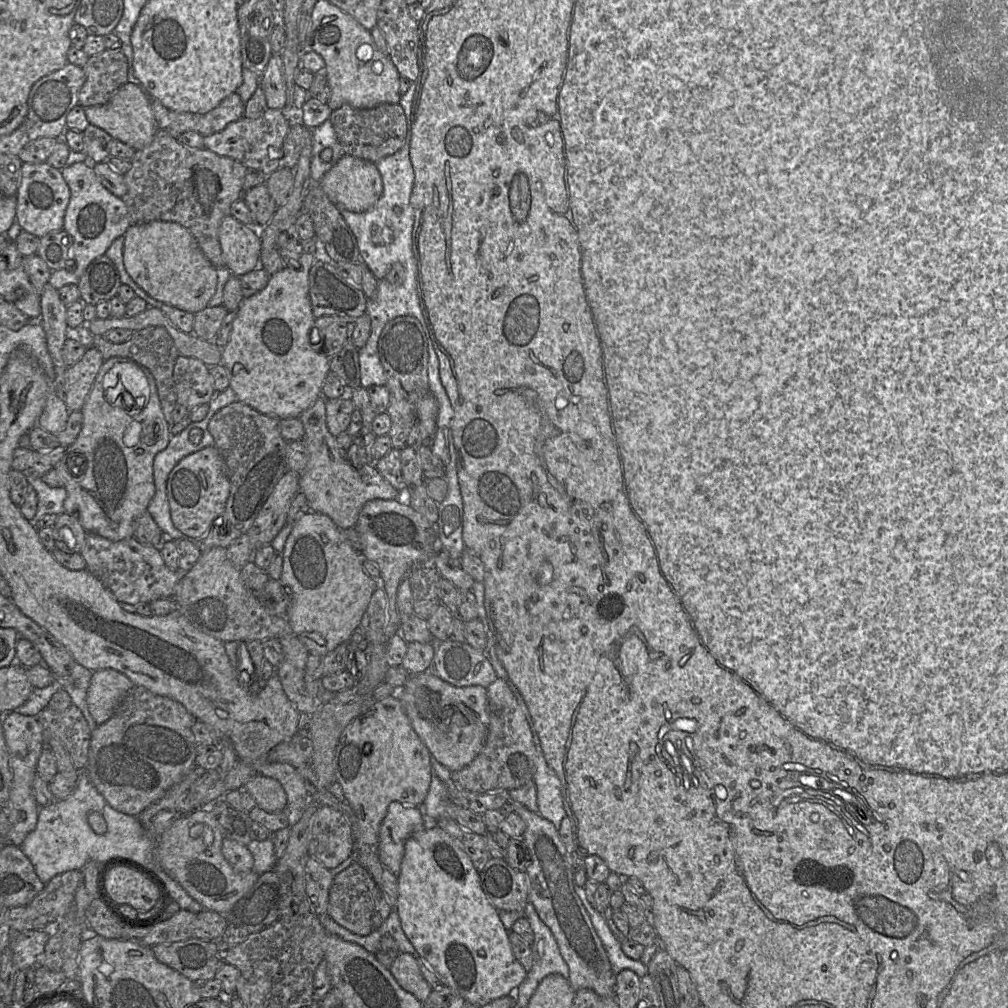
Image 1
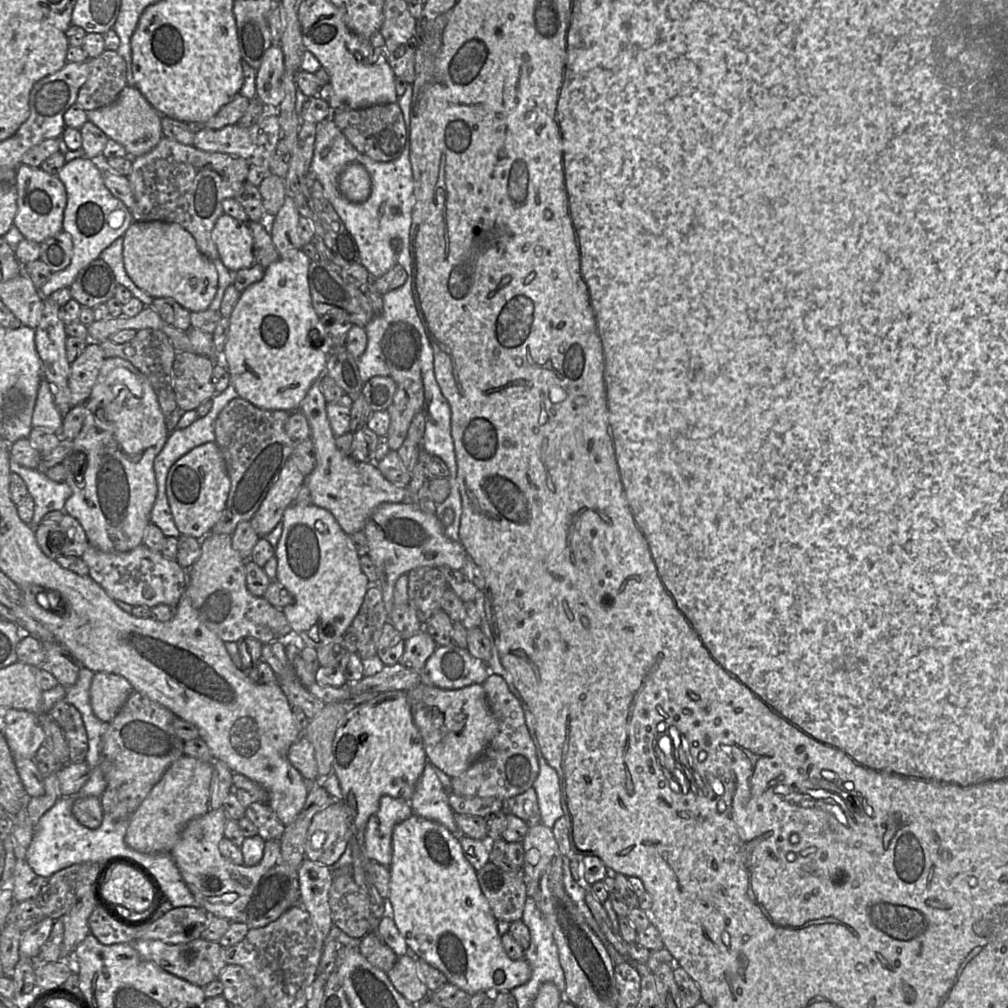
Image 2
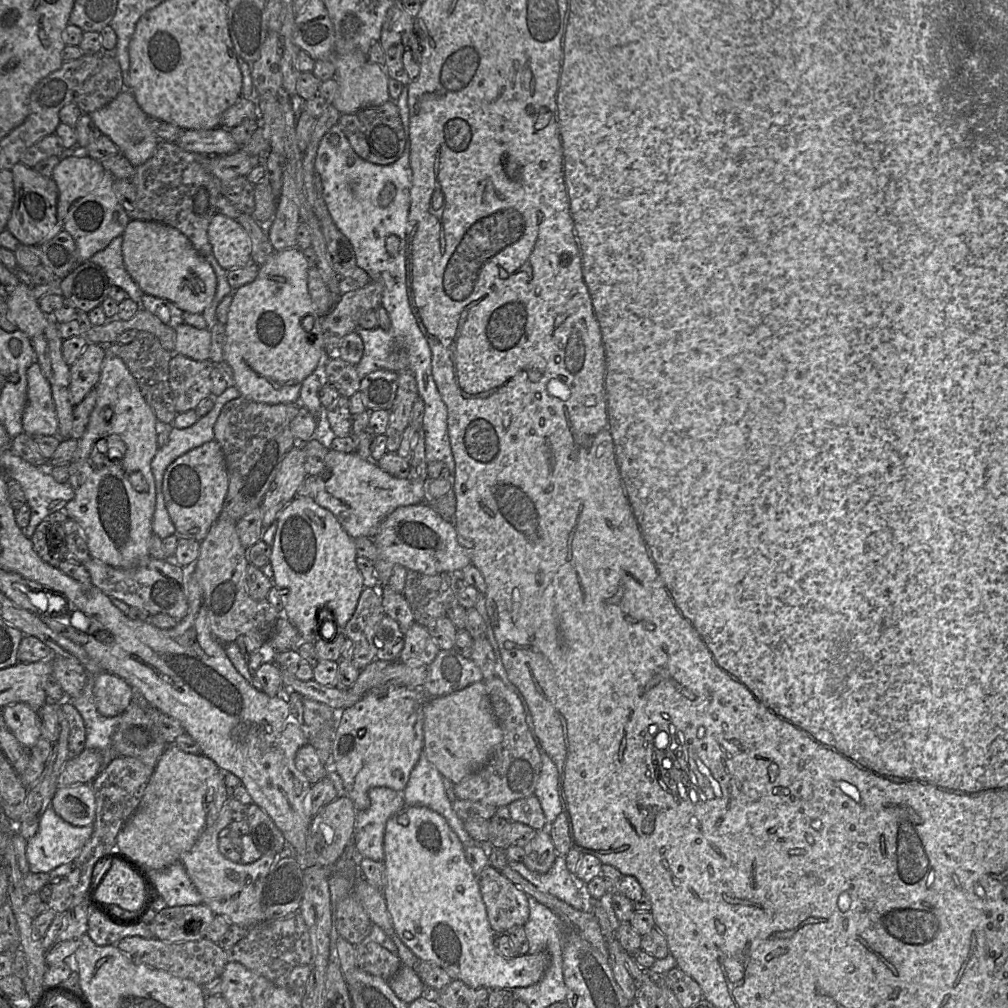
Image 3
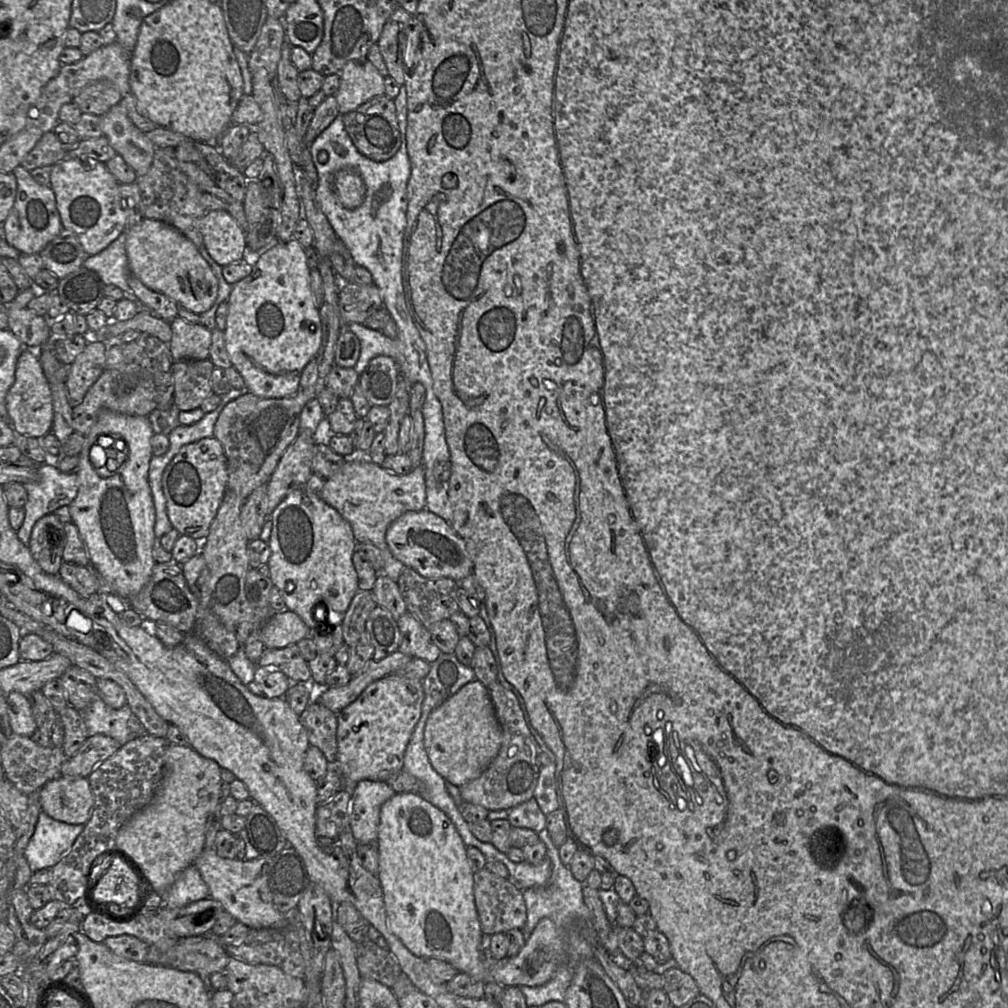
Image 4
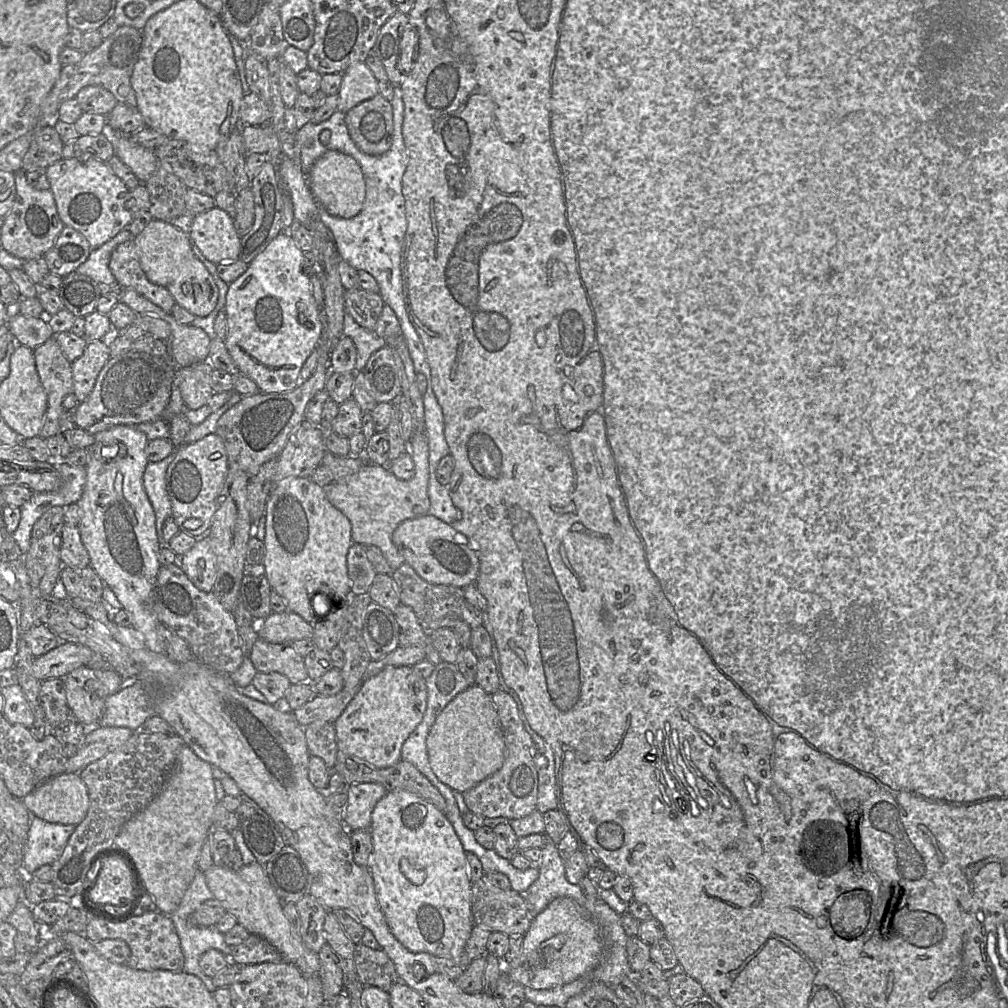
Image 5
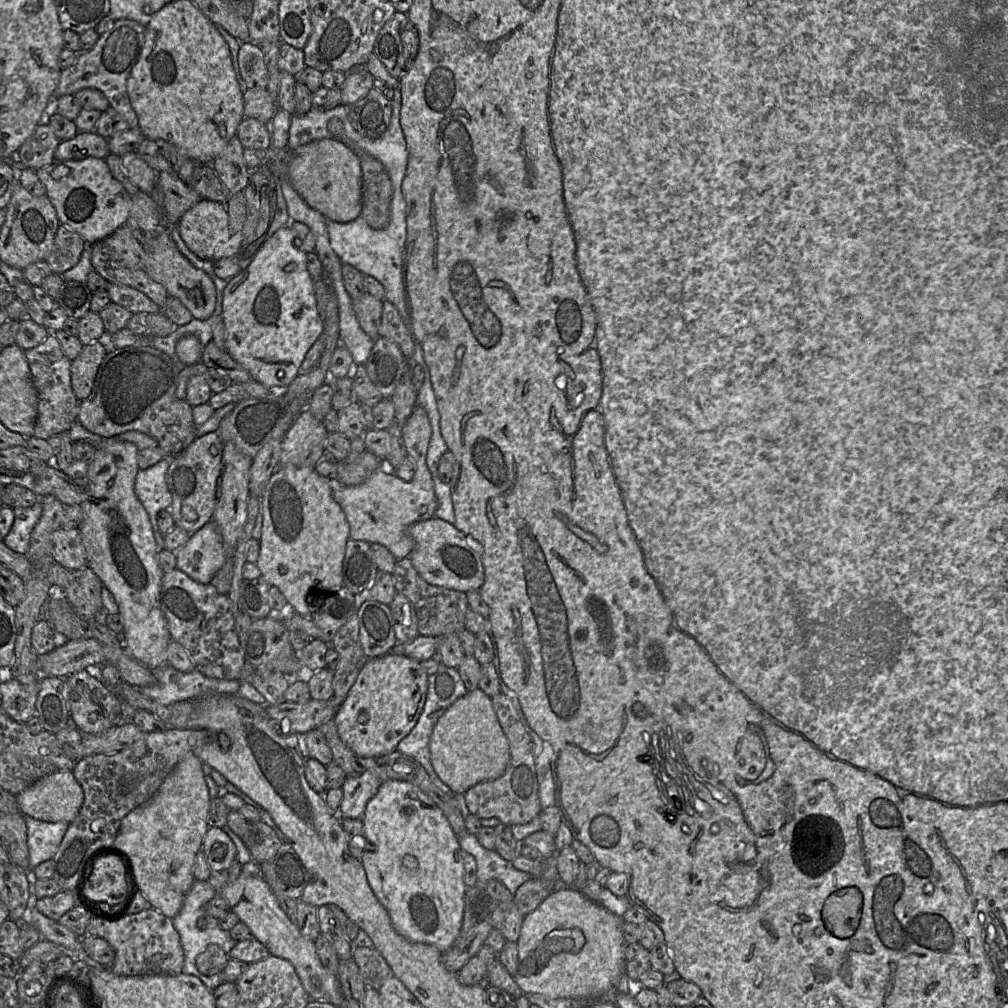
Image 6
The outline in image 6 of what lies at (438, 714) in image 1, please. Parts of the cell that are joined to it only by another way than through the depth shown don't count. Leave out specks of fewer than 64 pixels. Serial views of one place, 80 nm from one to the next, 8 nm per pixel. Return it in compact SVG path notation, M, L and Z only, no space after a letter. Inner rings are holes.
M480 688L458 698L438 719L430 738L431 764L453 794L464 794L472 786L499 778L510 760L508 740L493 709L491 697Z

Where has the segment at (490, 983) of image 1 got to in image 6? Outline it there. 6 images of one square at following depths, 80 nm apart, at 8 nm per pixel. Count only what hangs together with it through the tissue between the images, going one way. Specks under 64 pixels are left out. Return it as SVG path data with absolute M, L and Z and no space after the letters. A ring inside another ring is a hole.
M399 780L381 783L362 820L374 850L365 851L361 863L394 929L411 942L429 944L444 953L460 934L467 888L462 849L449 821L417 786ZM574 886L554 891L524 918L517 940L518 969L512 977L523 993L598 1000L626 974L623 922Z

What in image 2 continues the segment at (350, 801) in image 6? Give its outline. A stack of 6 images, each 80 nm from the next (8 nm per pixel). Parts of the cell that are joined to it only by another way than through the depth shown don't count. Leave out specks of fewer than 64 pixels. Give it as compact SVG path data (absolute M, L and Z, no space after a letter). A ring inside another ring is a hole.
M384 795L364 832L364 856L389 867L392 860L392 832L400 822L413 815L409 802Z

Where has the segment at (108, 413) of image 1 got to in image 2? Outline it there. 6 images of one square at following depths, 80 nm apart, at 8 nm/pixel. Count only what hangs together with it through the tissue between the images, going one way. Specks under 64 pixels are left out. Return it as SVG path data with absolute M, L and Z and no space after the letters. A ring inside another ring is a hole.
M108 357L105 359L97 380L92 388L89 399L85 402L86 408L86 417L82 426L82 429L78 436L73 440L73 448L71 452L65 457L63 462L61 463L66 471L66 480L65 483L72 489L72 495L66 500L64 505L64 513L67 513L74 517L83 527L85 533L87 535L87 539L90 545L95 548L104 551L104 552L126 552L134 549L135 547L143 544L143 533L146 526L150 523L150 514L153 508L156 496L157 496L157 483L154 472L154 459L163 449L168 437L169 431L167 430L166 420L161 411L157 395L150 385L149 380L137 369L135 368L129 361L118 358L118 357ZM124 367L134 373L142 384L143 387L143 395L140 398L140 403L135 408L127 408L122 405L118 405L114 402L113 394L109 387L106 385L106 379L108 374L115 368Z

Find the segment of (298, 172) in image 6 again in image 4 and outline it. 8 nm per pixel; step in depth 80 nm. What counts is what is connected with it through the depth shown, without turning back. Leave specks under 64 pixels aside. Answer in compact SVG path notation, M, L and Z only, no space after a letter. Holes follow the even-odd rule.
M348 168L335 173L333 190L341 205L349 210L359 207L366 194L366 186L360 175Z

